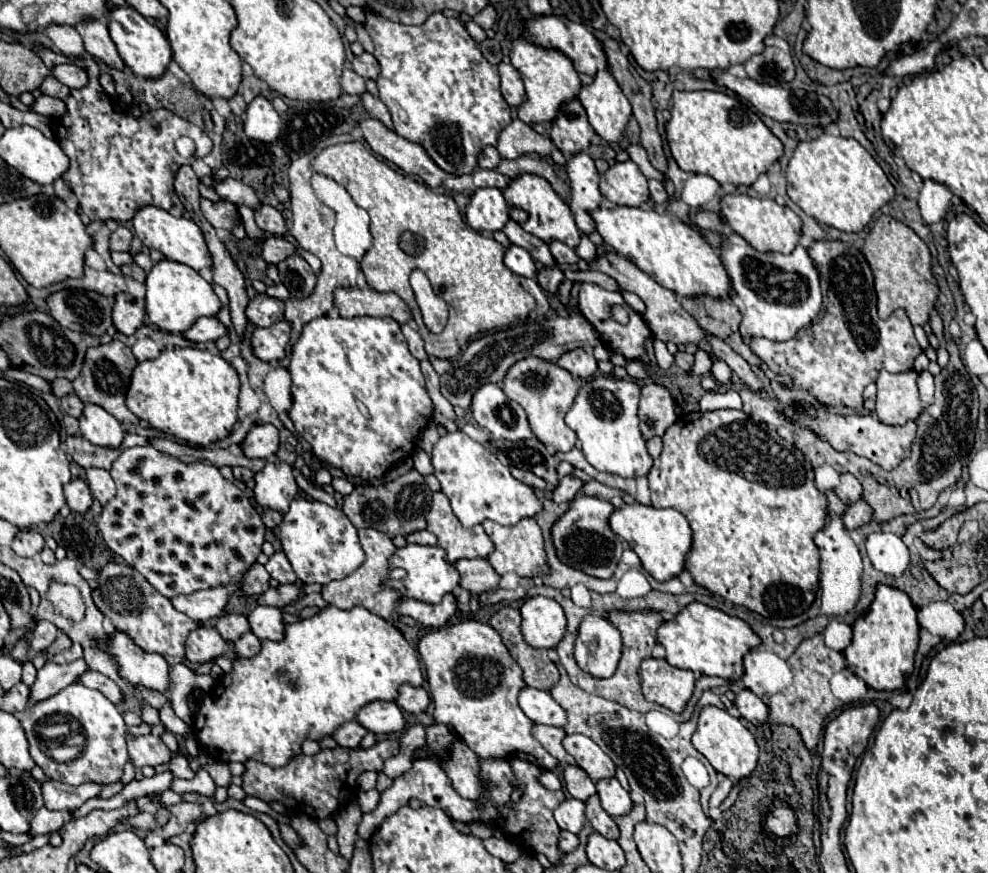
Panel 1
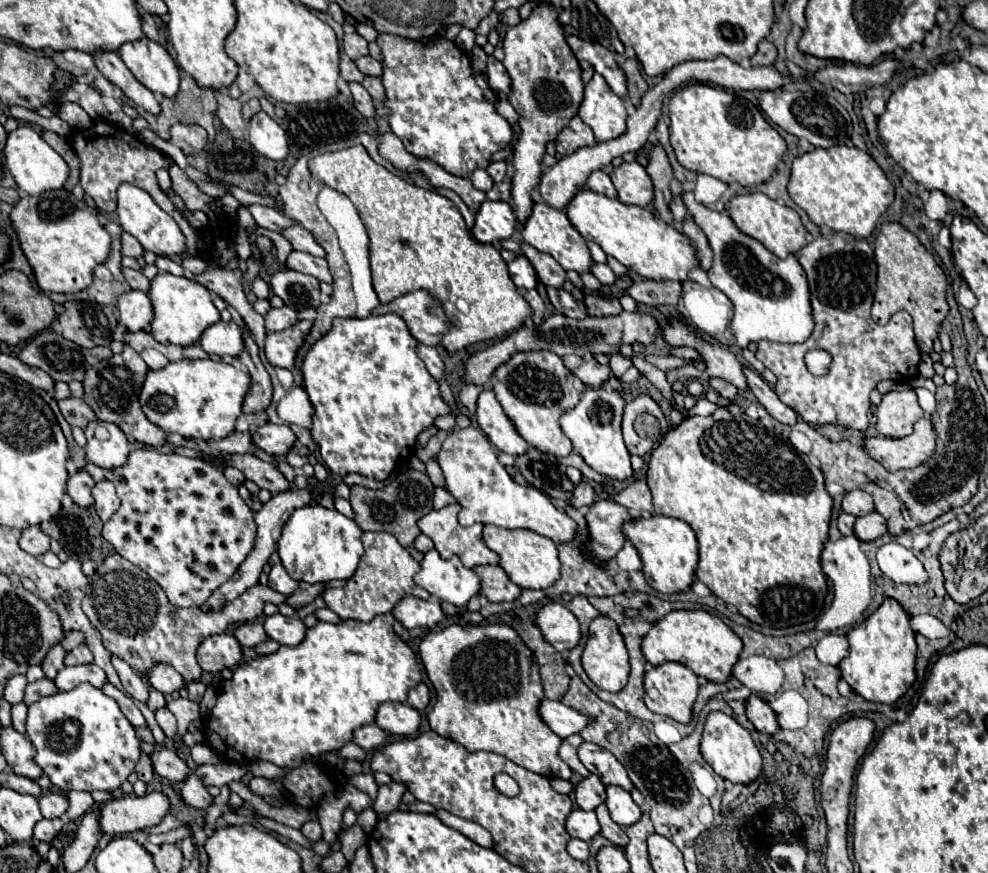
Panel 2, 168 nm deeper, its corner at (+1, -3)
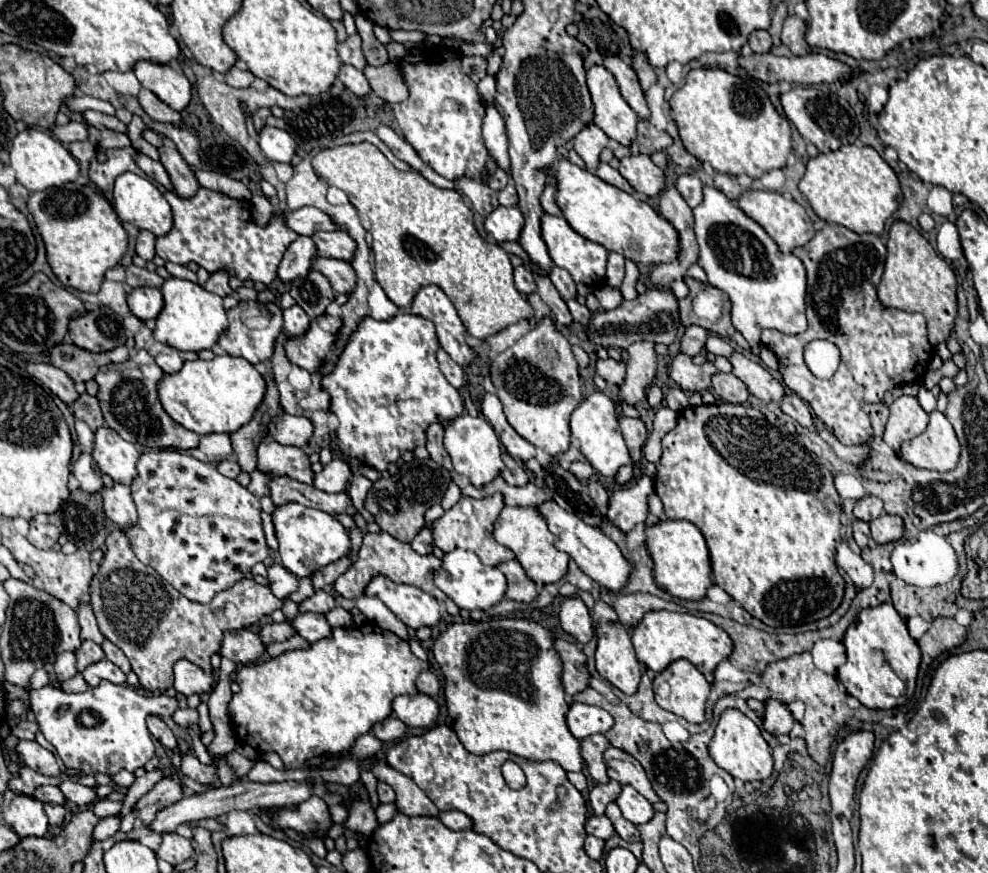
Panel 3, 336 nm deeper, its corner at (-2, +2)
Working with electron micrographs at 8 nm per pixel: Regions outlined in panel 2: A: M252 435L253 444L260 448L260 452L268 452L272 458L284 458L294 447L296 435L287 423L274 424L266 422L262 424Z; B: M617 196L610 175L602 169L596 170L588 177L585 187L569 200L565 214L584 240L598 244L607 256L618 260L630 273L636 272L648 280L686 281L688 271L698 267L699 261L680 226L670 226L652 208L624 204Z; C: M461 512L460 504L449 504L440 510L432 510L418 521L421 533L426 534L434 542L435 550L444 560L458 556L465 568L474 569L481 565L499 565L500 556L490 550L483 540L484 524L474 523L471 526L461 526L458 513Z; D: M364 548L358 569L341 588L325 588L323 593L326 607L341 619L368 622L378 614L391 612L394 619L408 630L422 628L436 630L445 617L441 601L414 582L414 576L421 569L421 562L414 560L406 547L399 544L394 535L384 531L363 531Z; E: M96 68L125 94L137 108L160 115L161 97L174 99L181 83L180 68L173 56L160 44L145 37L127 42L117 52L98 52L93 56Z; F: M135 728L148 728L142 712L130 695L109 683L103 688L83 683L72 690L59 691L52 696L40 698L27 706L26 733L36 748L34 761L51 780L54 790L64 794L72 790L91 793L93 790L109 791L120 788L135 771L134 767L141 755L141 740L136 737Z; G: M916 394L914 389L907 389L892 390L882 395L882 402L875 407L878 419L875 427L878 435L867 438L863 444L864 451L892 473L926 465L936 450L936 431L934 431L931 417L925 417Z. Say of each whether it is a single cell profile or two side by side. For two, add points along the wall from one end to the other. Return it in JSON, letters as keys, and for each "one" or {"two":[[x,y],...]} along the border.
{"A":"one","B":{"two":[[584,187],[600,193],[616,198]]},"C":"one","D":{"two":[[431,598],[423,599],[416,595],[406,594],[395,604],[391,611]]},"E":{"two":[[118,53],[127,69],[159,98]]},"F":{"two":[[100,689],[116,702],[123,715],[135,727]]},"G":{"two":[[924,417],[922,416],[912,426],[912,430],[903,437],[893,438],[878,435]]}}

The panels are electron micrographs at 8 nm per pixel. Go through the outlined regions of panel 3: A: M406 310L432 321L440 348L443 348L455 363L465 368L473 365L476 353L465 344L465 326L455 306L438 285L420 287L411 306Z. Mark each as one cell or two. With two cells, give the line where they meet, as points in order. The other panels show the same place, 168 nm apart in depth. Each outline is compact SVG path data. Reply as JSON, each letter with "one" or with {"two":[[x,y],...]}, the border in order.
{"A":"one"}

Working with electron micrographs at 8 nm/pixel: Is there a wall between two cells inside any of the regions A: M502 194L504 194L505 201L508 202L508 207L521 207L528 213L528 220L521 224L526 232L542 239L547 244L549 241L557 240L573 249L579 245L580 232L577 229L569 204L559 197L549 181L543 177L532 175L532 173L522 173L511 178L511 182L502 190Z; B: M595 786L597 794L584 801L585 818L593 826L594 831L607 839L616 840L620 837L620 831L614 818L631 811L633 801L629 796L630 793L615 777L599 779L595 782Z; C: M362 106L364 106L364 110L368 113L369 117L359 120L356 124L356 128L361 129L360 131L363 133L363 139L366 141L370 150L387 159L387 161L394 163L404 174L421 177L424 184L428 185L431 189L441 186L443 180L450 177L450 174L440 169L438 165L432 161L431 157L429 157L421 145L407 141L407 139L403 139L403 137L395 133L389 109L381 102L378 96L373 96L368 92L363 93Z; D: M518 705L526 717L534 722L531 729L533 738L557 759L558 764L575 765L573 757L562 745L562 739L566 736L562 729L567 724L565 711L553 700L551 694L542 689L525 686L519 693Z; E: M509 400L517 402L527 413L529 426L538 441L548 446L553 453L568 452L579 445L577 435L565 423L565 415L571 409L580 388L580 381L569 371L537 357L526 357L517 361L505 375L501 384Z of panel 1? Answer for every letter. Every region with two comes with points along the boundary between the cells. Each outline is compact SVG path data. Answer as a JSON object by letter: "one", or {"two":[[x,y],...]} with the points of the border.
{"A":"one","B":{"two":[[597,793],[600,806],[614,817]]},"C":{"two":[[369,117],[377,118],[393,130]]},"D":{"two":[[534,723],[551,724],[561,728]]},"E":"one"}

